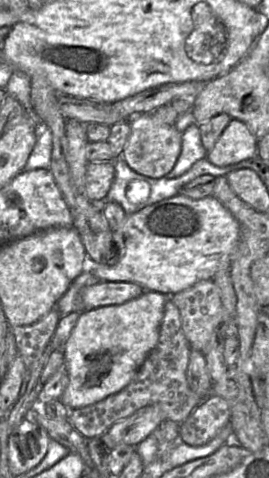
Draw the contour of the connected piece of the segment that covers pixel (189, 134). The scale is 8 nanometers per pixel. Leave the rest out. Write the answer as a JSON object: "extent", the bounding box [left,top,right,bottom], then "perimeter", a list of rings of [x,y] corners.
{"extent":[166,124,207,178],"perimeter":[[[191,124],[182,132],[181,153],[175,166],[166,177],[176,178],[181,176],[188,171],[194,163],[205,157],[207,157],[207,151],[201,141],[198,124]]]}

